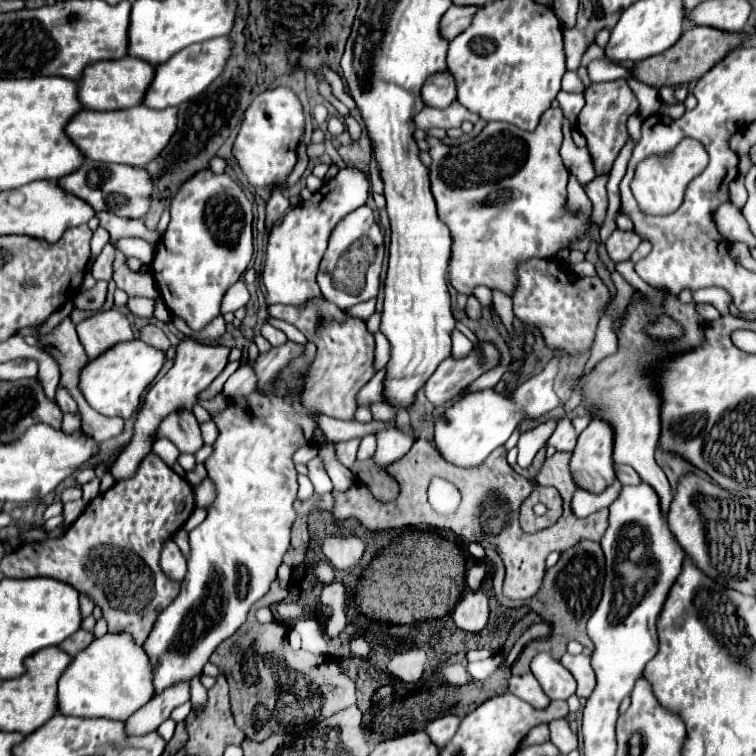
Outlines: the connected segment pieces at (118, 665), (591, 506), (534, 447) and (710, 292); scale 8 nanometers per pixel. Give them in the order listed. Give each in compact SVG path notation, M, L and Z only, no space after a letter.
M104 634L80 650L58 680L58 714L126 720L154 696L148 656L130 636Z
M614 480L614 484L610 488L606 488L602 494L590 494L586 490L574 492L572 496L572 512L576 512L578 518L586 518L594 512L598 512L600 508L608 508L612 502L612 498L616 498L620 492L620 482Z
M548 420L548 422L538 424L536 428L526 430L526 432L522 434L522 438L518 440L518 446L516 446L516 448L518 448L516 464L518 464L520 468L528 468L530 462L532 462L532 458L536 456L536 452L546 446L546 440L548 440L548 436L554 432L556 422L558 422L558 420Z
M720 288L699 289L692 294L693 300L697 303L712 304L721 315L729 315L729 305L732 298L728 298L728 292Z

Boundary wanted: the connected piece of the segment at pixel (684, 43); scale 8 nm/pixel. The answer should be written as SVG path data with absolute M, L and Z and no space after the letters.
M696 26L696 28L688 28L684 30L684 34L680 36L680 40L664 50L662 54L656 54L656 56L650 56L648 60L640 60L634 64L634 68L630 70L630 74L660 90L662 86L678 86L678 84L688 84L692 80L698 80L706 70L710 70L718 60L722 60L728 50L736 48L738 44L742 42L742 36L740 34L728 34L728 32L716 32L712 28L704 28L704 26Z

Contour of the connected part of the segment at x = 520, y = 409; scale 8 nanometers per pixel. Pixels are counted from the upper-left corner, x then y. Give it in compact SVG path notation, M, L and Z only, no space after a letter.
M550 360L542 374L528 378L516 386L506 386L506 392L496 392L496 388L486 388L464 396L464 400L456 402L442 420L434 426L434 442L440 454L456 464L456 466L476 466L486 460L486 456L502 446L516 428L522 426L524 420L538 420L546 412L558 407L558 398L554 394L554 378L558 374L556 360Z

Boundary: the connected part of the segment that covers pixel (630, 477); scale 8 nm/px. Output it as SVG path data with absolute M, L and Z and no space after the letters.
M614 464L614 472L616 472L616 478L622 482L622 484L638 484L640 478L636 476L636 472L624 464Z

